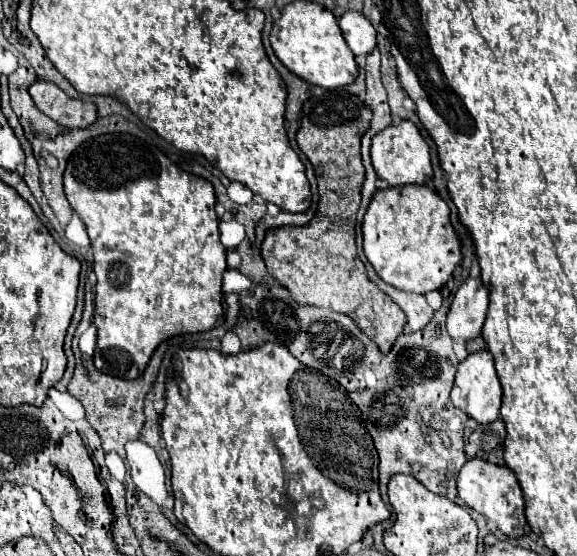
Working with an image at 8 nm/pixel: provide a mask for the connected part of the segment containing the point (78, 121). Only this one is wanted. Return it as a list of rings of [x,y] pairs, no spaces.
[[[37,80],[29,88],[31,98],[37,108],[53,118],[59,126],[65,128],[87,128],[97,120],[97,106],[93,102],[83,102],[67,96],[53,82]]]

